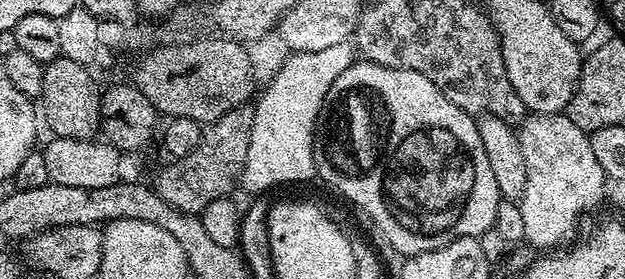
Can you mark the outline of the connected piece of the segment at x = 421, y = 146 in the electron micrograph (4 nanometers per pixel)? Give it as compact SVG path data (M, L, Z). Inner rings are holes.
M364 59L354 60L353 65L347 67L347 71L343 71L343 75L339 75L339 79L335 79L335 83L331 83L331 87L327 91L325 106L321 108L321 115L317 123L317 132L313 135L313 167L318 178L321 176L331 188L338 189L351 204L358 205L358 207L377 224L378 231L389 240L390 247L405 257L414 257L423 251L435 251L439 247L443 247L447 243L451 243L460 237L475 237L479 239L488 229L492 229L495 223L495 211L499 207L499 203L503 200L499 187L495 183L495 174L491 172L491 162L487 160L487 151L483 151L483 139L479 139L476 120L459 107L455 107L455 103L451 103L451 99L447 99L447 95L443 95L443 91L439 91L439 87L435 87L435 83L431 83L431 79L427 79L427 75L419 75L419 71L383 67L382 65L376 65Z

